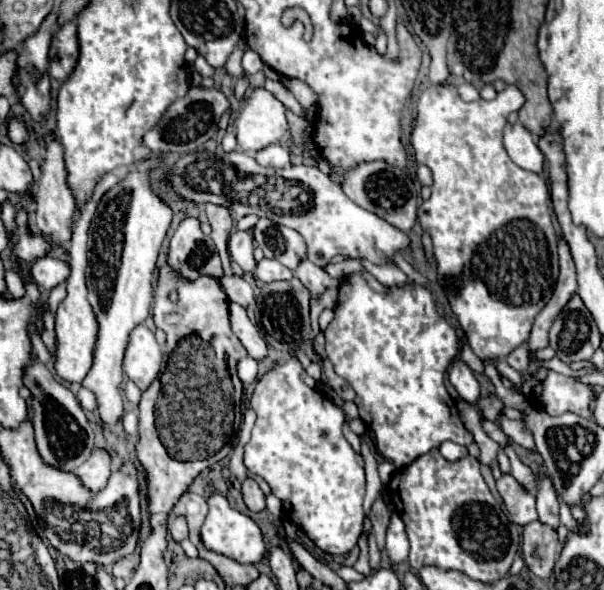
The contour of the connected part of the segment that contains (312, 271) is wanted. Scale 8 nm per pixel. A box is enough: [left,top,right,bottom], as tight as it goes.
[295,261,339,297]

